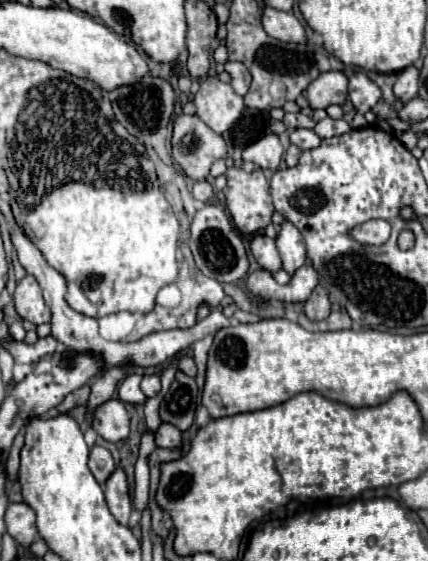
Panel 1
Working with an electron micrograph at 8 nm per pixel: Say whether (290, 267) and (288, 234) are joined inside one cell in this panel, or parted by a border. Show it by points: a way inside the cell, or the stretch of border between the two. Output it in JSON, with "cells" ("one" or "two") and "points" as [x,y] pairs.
{"cells":"one","points":[[287,251]]}

